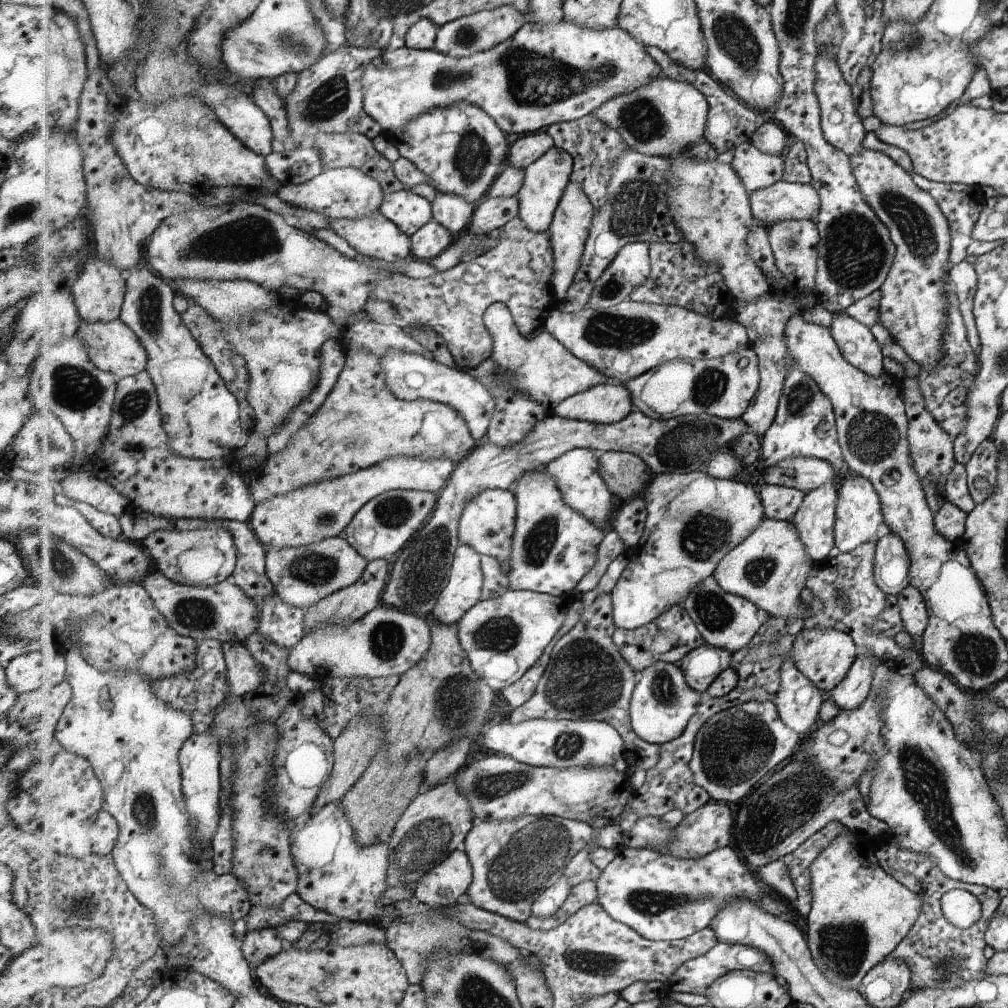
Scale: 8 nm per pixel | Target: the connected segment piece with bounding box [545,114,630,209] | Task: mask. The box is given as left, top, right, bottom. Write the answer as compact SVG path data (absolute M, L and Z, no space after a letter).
M594 114L584 116L579 120L555 123L545 130L555 141L560 150L569 152L574 160L572 180L580 184L587 196L590 196L594 207L601 208L607 202L607 188L613 176L615 162L625 153L629 144L620 132L601 122Z

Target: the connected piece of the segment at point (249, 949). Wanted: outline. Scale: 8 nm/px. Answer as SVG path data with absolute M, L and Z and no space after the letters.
M261 928L244 935L242 949L245 960L256 969L265 964L265 960L275 958L286 946L276 928Z

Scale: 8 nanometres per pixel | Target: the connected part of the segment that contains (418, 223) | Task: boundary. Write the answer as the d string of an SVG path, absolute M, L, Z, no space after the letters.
M405 188L394 193L386 193L380 211L410 237L434 218L432 201Z

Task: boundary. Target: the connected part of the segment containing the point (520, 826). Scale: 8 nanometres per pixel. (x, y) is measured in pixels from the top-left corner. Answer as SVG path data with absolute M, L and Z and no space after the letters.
M519 816L513 820L483 820L475 823L467 835L465 851L474 868L474 881L467 892L470 902L483 910L525 924L532 917L532 906L566 872L569 863L585 848L595 844L597 830L582 820L559 816Z

